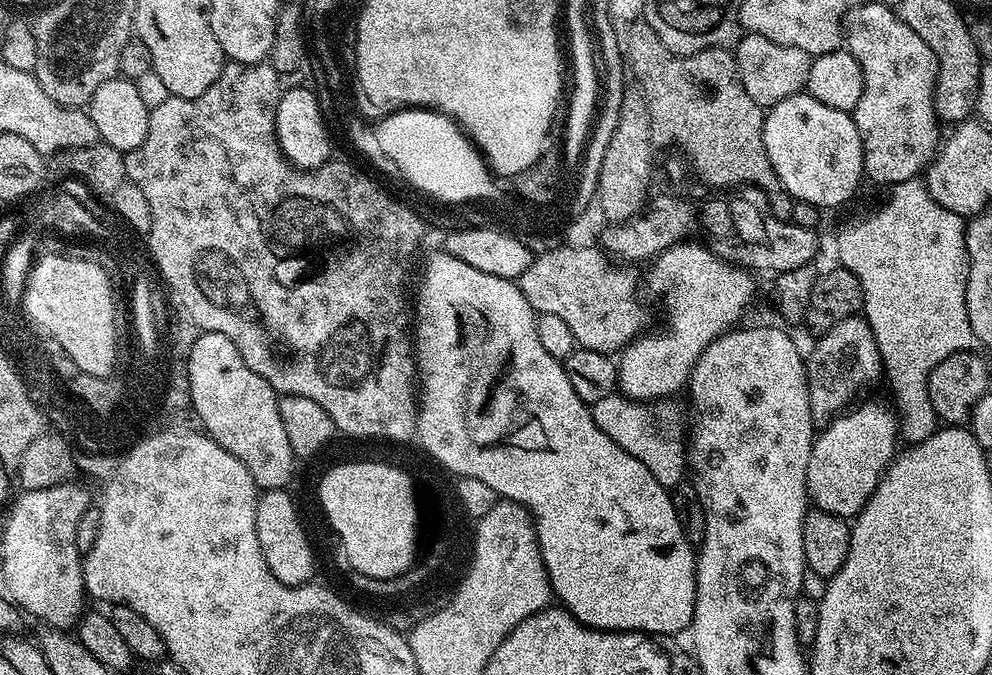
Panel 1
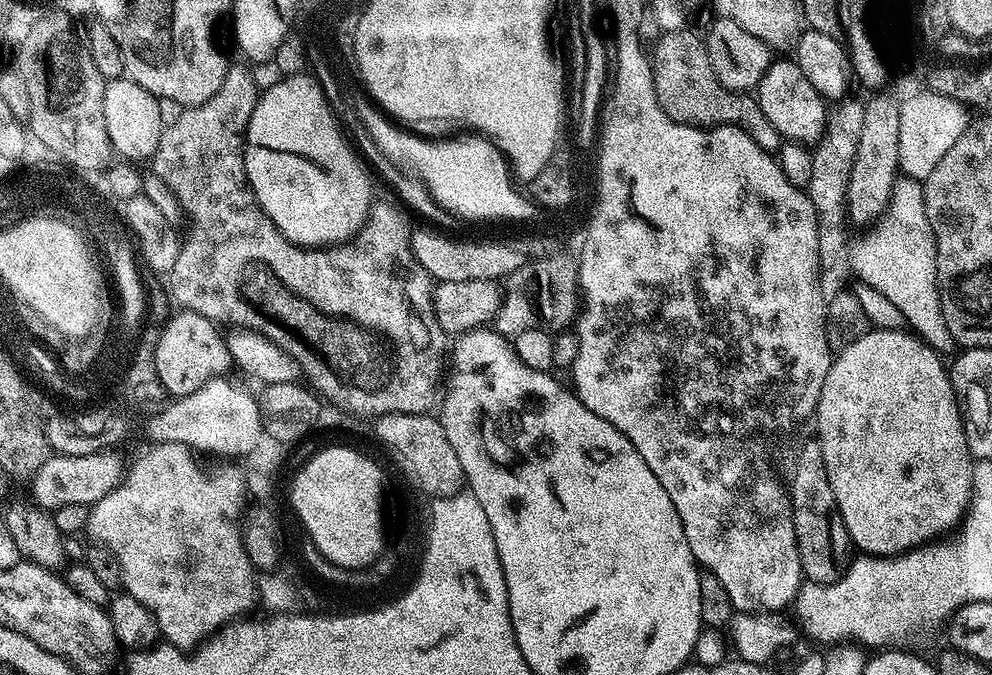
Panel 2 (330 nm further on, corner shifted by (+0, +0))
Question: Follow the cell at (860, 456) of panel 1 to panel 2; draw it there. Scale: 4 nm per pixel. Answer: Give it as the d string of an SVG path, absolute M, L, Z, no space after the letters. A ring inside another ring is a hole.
M881 328L879 330L870 330L862 338L858 338L858 342L854 342L850 346L846 346L846 350L842 350L833 359L830 366L830 374L826 374L826 382L822 382L822 394L816 403L816 410L814 413L814 425L816 424L815 435L818 437L820 445L822 446L822 455L826 458L826 474L830 474L830 490L834 490L834 502L838 502L838 510L842 514L842 522L848 531L849 541L853 545L860 547L861 553L870 556L899 556L901 552L911 552L914 548L919 548L927 544L939 541L941 538L947 537L948 531L955 529L957 525L964 520L968 514L968 507L972 502L972 466L973 459L970 450L966 446L966 434L964 433L964 419L960 417L960 404L956 401L956 392L952 388L952 378L946 364L943 364L941 353L935 352L932 347L921 340L919 336L913 334L908 330L901 330L898 328Z

